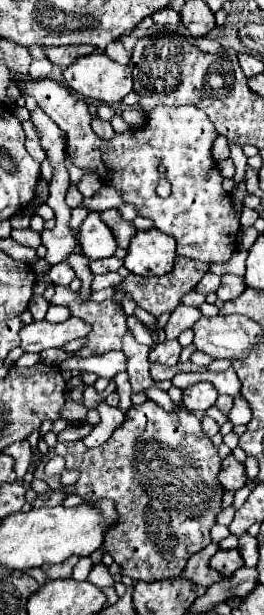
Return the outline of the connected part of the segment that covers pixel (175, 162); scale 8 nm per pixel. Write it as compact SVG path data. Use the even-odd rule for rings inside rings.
M18 79L16 87L20 89L22 95L30 95L36 99L38 107L66 133L66 151L72 155L74 163L80 169L94 169L104 183L116 185L126 203L136 205L138 213L142 217L150 217L156 225L156 229L172 235L176 239L176 253L188 259L198 259L206 263L226 263L232 253L236 251L236 235L240 229L240 215L232 207L230 195L224 191L222 193L222 175L216 167L216 161L212 159L212 143L218 137L212 121L208 121L208 115L196 107L156 107L148 113L146 125L122 135L116 135L112 141L100 139L92 127L90 127L90 113L88 105L84 99L80 99L74 91L68 87L52 81L52 79L36 79L36 81L26 81ZM158 165L166 167L166 179L172 183L172 193L170 197L162 199L156 195L156 185L160 181Z

